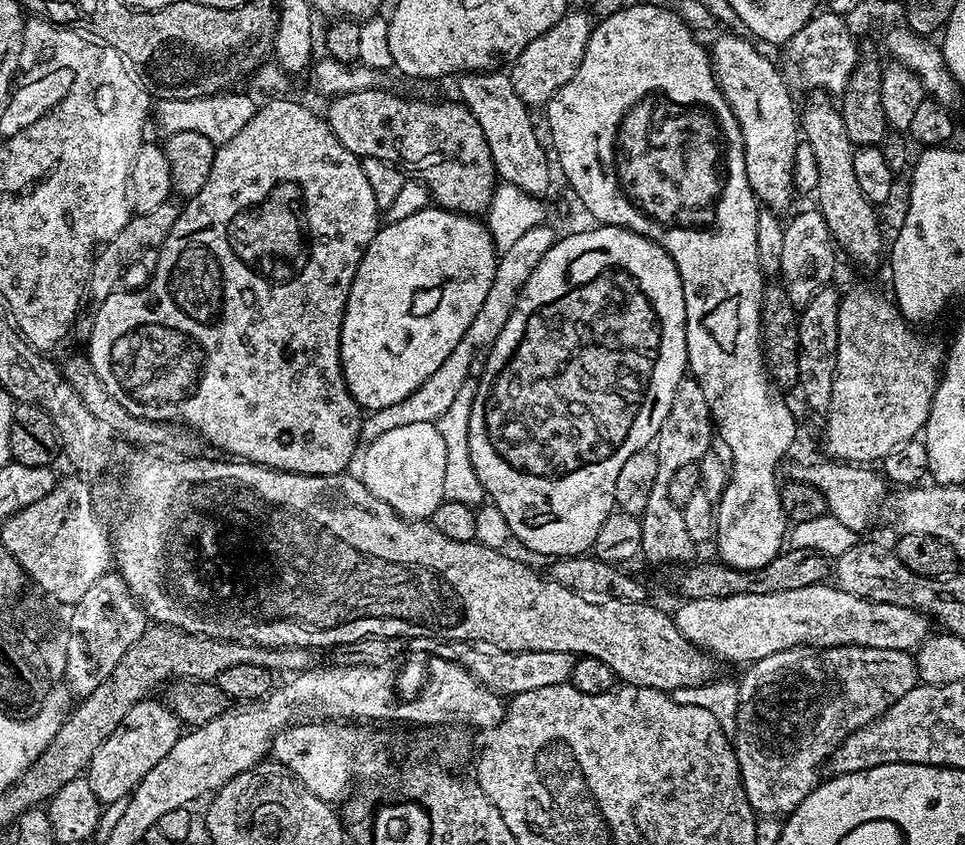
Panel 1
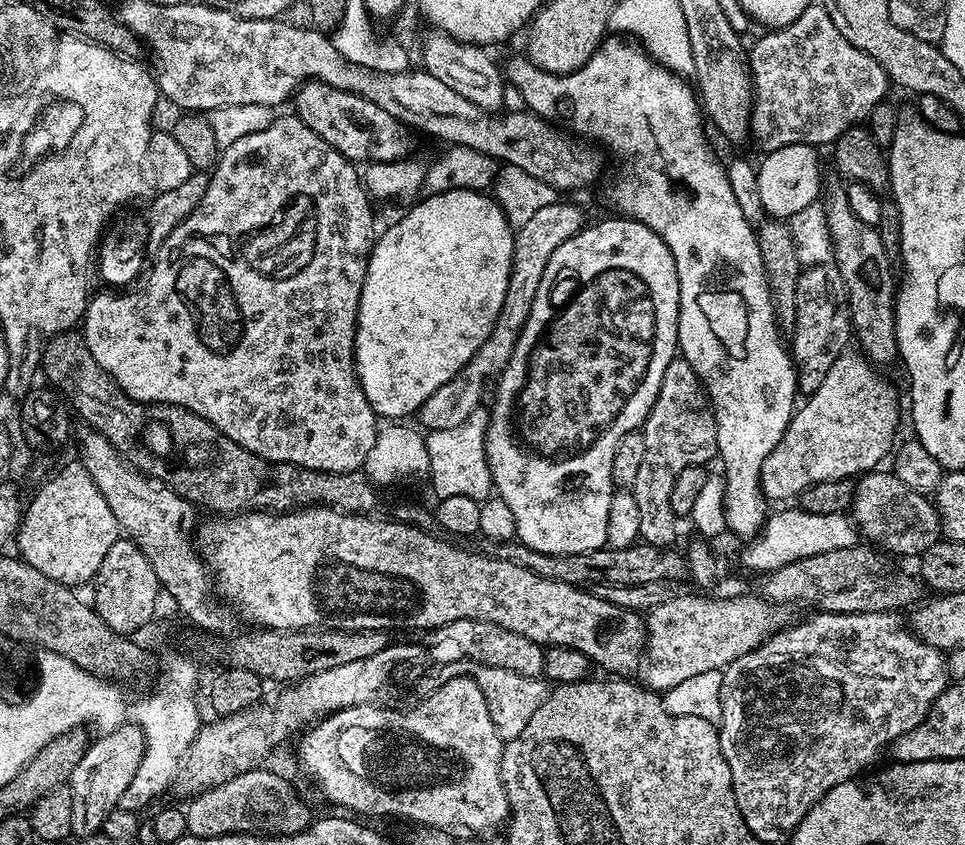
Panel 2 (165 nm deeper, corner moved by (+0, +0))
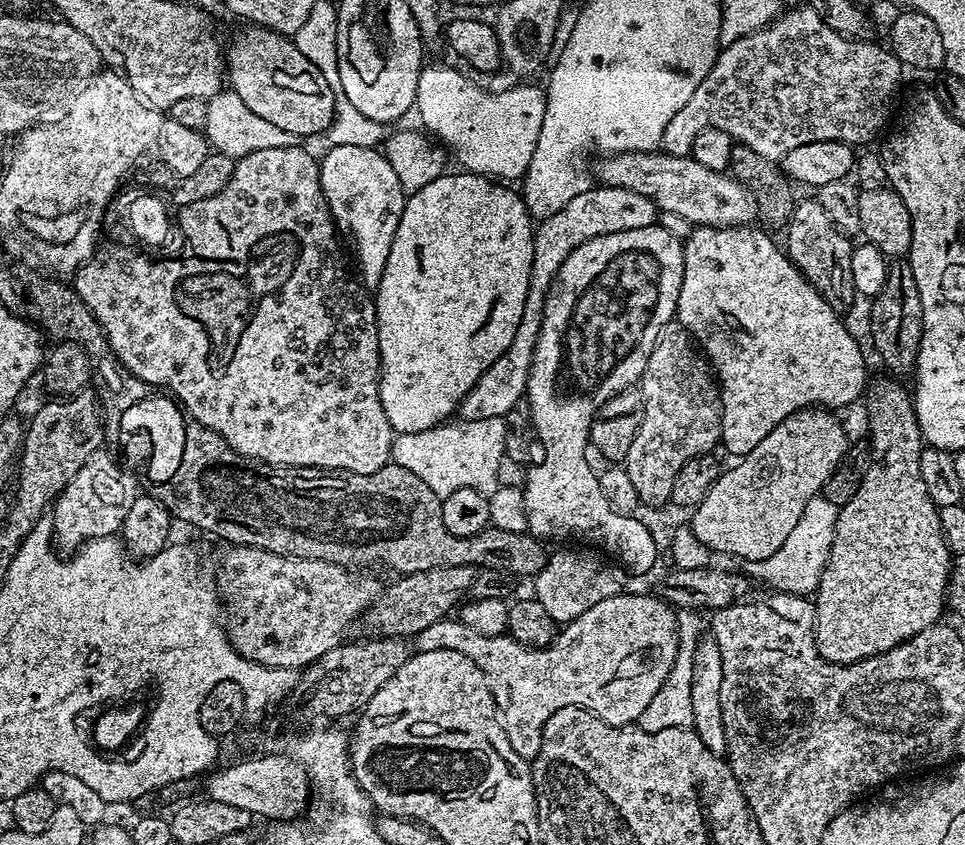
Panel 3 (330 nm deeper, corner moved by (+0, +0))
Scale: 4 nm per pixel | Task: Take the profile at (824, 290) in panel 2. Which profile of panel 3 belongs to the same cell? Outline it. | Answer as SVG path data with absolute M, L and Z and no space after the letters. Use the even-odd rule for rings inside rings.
M814 198L801 199L797 203L792 219L787 225L787 232L786 255L796 265L797 273L808 279L810 286L818 290L820 297L837 314L850 311L852 303L858 300L852 269L853 241L832 224Z

